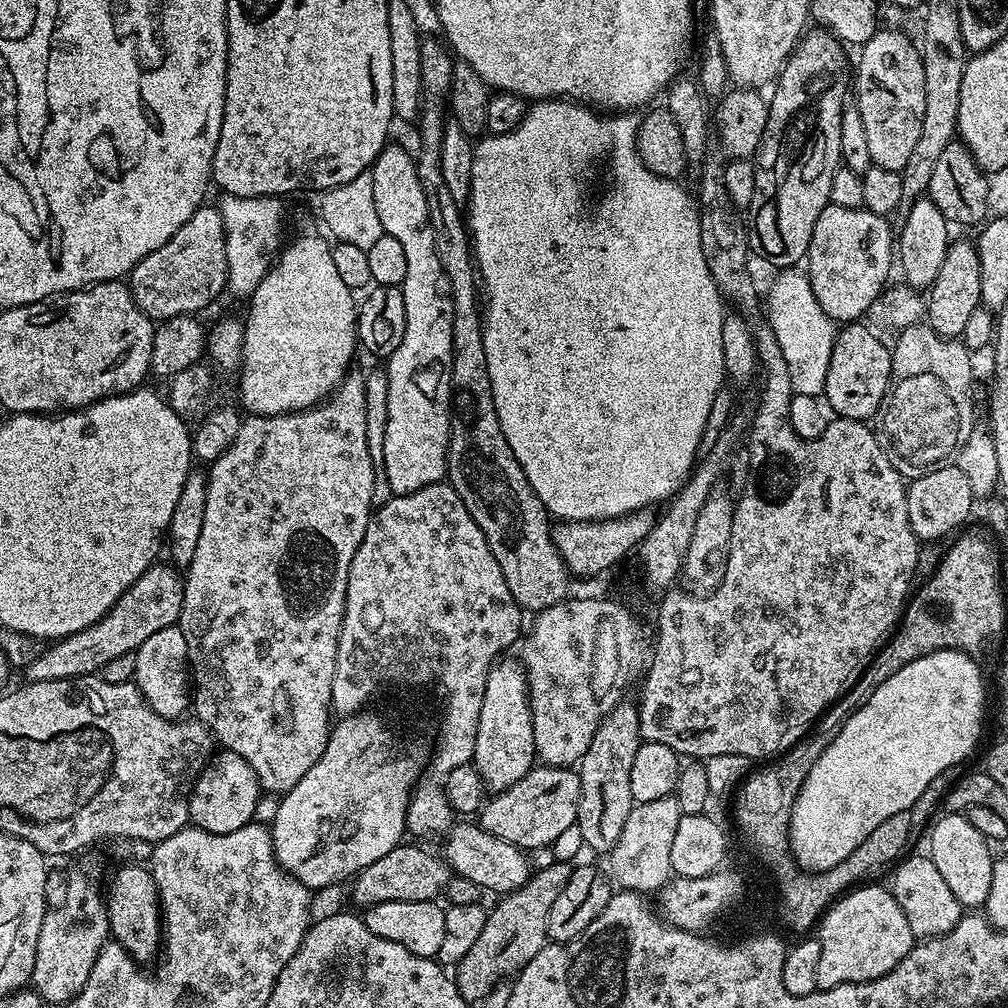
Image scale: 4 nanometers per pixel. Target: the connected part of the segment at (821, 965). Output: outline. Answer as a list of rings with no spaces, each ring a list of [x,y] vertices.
[[[872,882],[845,892],[819,921],[822,958],[818,958],[817,989],[882,978],[882,974],[894,970],[894,966],[910,954],[914,946],[910,922],[906,922],[906,914],[902,914],[902,906],[898,906],[891,891],[876,884],[879,883]]]

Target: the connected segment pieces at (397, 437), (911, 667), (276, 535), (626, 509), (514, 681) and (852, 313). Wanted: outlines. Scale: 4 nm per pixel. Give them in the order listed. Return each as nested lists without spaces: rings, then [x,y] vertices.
[[[389,143],[380,152],[380,157],[372,164],[370,171],[374,190],[374,210],[378,210],[378,222],[383,235],[398,238],[398,242],[402,242],[402,246],[406,250],[406,278],[402,285],[406,298],[406,334],[398,346],[398,350],[394,350],[394,354],[387,357],[386,360],[390,390],[386,394],[386,442],[384,443],[384,469],[386,478],[390,482],[390,490],[393,496],[405,496],[414,490],[422,490],[431,484],[441,483],[448,471],[448,439],[452,433],[452,295],[448,289],[448,280],[442,270],[442,262],[438,262],[438,250],[434,250],[434,230],[430,226],[426,194],[422,194],[422,186],[418,182],[414,156],[407,153],[399,143]]]
[[[947,648],[931,652],[902,666],[902,670],[898,670],[898,674],[886,678],[886,682],[882,682],[882,686],[878,686],[878,690],[874,690],[870,702],[866,702],[866,706],[859,708],[848,719],[846,726],[842,726],[842,730],[838,730],[834,742],[830,742],[830,746],[826,746],[826,750],[822,750],[822,754],[816,759],[814,766],[810,766],[810,774],[806,774],[806,778],[796,789],[796,801],[792,807],[788,827],[788,848],[792,851],[792,859],[796,861],[797,869],[811,874],[825,872],[838,866],[838,862],[850,858],[850,854],[854,854],[854,850],[858,850],[858,846],[862,846],[862,842],[866,842],[866,838],[870,838],[870,834],[874,834],[874,830],[878,830],[878,826],[882,826],[882,822],[886,822],[886,818],[894,818],[894,814],[902,814],[912,808],[914,802],[918,802],[918,797],[922,795],[922,790],[926,790],[926,786],[930,786],[930,782],[934,782],[934,778],[938,778],[938,774],[942,774],[942,770],[963,765],[963,760],[975,750],[976,743],[980,740],[980,727],[984,724],[984,676],[980,673],[980,667],[981,665],[971,656],[959,652],[957,648]]]
[[[356,370],[349,371],[343,384],[327,400],[313,408],[304,408],[301,412],[290,412],[282,416],[245,415],[231,446],[210,464],[206,473],[208,489],[202,534],[199,535],[193,561],[186,569],[184,597],[178,621],[188,647],[190,680],[194,685],[194,716],[212,731],[221,749],[238,754],[246,758],[246,762],[250,762],[250,770],[254,770],[265,793],[283,794],[302,782],[306,770],[310,770],[310,766],[314,766],[314,762],[322,758],[322,750],[326,750],[330,731],[328,719],[333,719],[334,716],[332,687],[336,677],[342,618],[346,610],[346,582],[350,574],[350,562],[354,562],[354,554],[358,546],[362,546],[366,526],[374,511],[374,462],[370,462],[370,449],[366,446],[364,376],[356,373]]]
[[[553,98],[533,103],[529,107],[524,121],[510,134],[501,136],[485,135],[481,144],[477,143],[472,157],[472,181],[470,182],[470,198],[466,205],[466,227],[472,246],[474,267],[482,285],[482,327],[484,329],[484,345],[486,346],[486,366],[490,370],[490,386],[494,394],[494,410],[498,414],[498,426],[502,426],[502,434],[506,434],[506,442],[510,442],[510,450],[514,450],[514,458],[518,458],[518,466],[526,474],[534,494],[543,502],[549,517],[557,521],[596,521],[614,519],[616,516],[628,515],[640,508],[656,506],[659,500],[667,501],[683,488],[691,476],[701,455],[700,443],[714,396],[725,383],[726,373],[722,362],[722,322],[726,315],[726,304],[716,288],[714,278],[710,274],[710,266],[706,266],[706,258],[702,252],[700,241],[700,213],[697,205],[688,197],[686,189],[680,182],[665,176],[655,176],[642,162],[638,147],[638,120],[632,114],[601,114],[580,102],[567,98]]]
[[[497,659],[486,678],[486,694],[482,698],[482,714],[478,722],[478,738],[474,742],[471,763],[493,793],[514,786],[534,767],[536,747],[532,729],[532,701],[528,698],[528,675],[519,659]]]
[[[831,202],[818,214],[808,247],[806,271],[818,306],[826,310],[831,320],[859,321],[863,317],[860,315],[880,299],[892,268],[894,272],[894,233],[885,217],[865,207],[847,208]]]

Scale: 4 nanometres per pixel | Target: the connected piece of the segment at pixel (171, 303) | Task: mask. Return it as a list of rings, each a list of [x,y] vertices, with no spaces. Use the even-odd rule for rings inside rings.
[[[208,207],[194,210],[190,222],[185,222],[166,246],[158,246],[154,254],[146,254],[130,273],[134,302],[154,322],[200,314],[220,291],[225,291],[228,267],[222,214],[219,207]]]

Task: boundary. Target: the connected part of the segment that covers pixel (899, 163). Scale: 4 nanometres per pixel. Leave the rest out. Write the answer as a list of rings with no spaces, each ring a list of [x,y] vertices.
[[[877,32],[859,49],[860,61],[854,64],[854,107],[862,114],[870,158],[877,168],[901,173],[914,152],[926,111],[926,81],[923,74],[921,49],[904,32]]]

